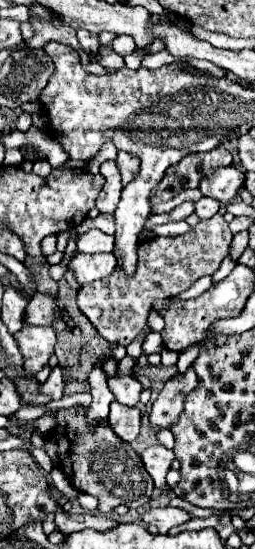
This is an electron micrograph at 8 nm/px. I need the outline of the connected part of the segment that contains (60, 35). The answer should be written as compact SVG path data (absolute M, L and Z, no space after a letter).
M29 19L29 23L31 23L35 35L33 35L33 39L25 41L25 47L33 49L33 47L43 47L49 41L57 41L57 43L65 43L65 45L79 49L79 41L75 37L73 27L63 25L63 23L39 23L33 19Z

